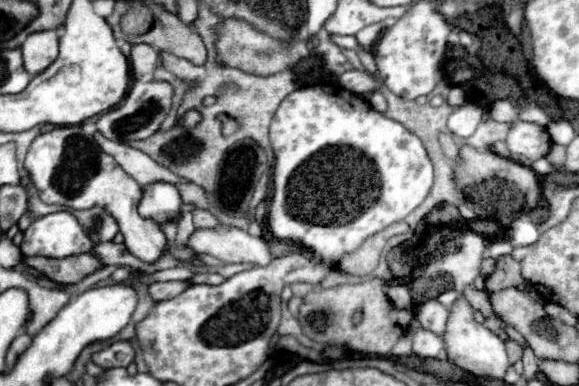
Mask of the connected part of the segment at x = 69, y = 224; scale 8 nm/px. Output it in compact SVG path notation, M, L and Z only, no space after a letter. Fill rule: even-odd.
M56 212L34 220L31 228L24 233L20 248L25 256L64 258L90 252L92 246L94 244L90 236L84 232L74 216L70 216L68 212Z

